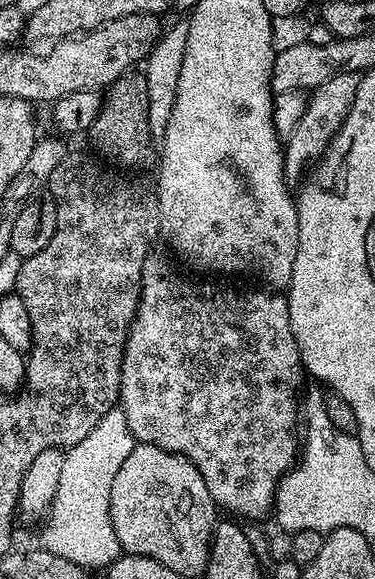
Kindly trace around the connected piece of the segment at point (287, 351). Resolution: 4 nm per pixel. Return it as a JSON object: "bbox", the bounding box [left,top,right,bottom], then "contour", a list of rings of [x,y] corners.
{"bbox":[119,254,303,522],"contour":[[[150,254],[150,256],[145,259],[143,274],[141,275],[141,300],[137,303],[137,313],[135,314],[133,321],[129,324],[129,337],[125,340],[125,353],[121,359],[121,398],[119,401],[120,410],[127,418],[127,426],[131,430],[134,441],[143,444],[154,444],[168,452],[174,452],[180,456],[185,456],[196,466],[199,470],[199,474],[203,474],[203,482],[207,482],[207,490],[211,490],[211,498],[217,503],[218,509],[225,511],[226,508],[227,511],[234,512],[234,514],[229,514],[232,514],[234,517],[242,516],[242,518],[237,518],[240,518],[245,522],[261,522],[261,519],[263,519],[265,515],[270,515],[270,513],[273,512],[273,499],[277,496],[277,483],[280,482],[290,468],[296,465],[299,459],[299,428],[297,432],[297,420],[299,424],[299,393],[302,391],[301,376],[303,377],[299,346],[295,342],[295,334],[291,330],[288,299],[286,299],[280,291],[270,290],[265,286],[256,287],[257,288],[249,288],[246,292],[235,292],[231,288],[216,288],[213,284],[196,284],[195,281],[184,280],[179,273],[173,272],[172,266],[169,265],[163,257],[157,256],[157,254]]]}

